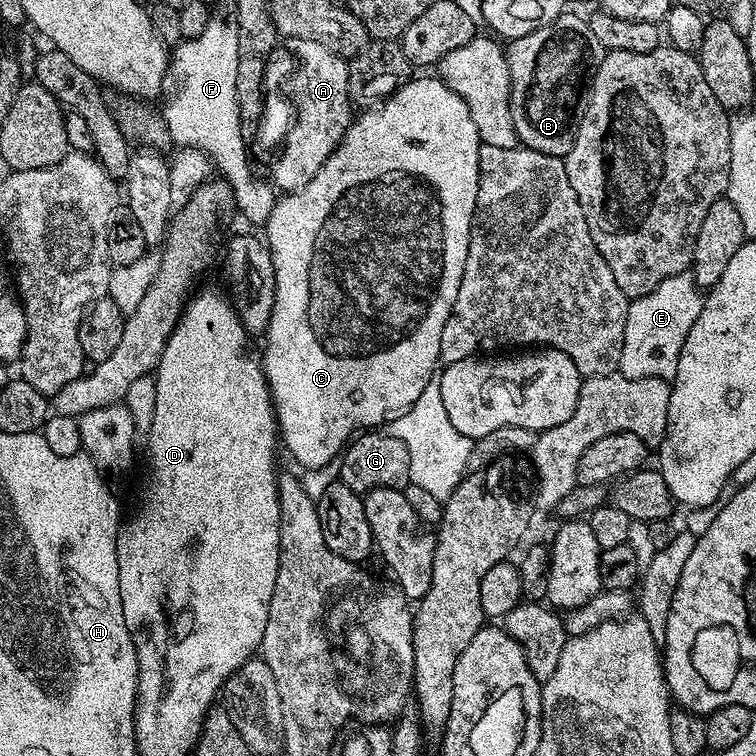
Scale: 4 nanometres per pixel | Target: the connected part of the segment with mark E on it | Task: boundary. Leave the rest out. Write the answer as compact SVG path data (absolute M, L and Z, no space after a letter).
M688 272L666 278L650 294L637 296L629 303L626 314L624 345L620 359L619 375L626 378L646 378L653 376L669 382L676 379L678 354L690 334L690 326L698 322L698 314L704 308L702 289Z

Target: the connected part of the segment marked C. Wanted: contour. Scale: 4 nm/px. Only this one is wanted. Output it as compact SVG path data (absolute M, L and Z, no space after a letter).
M412 78L386 100L369 107L367 110L361 111L358 118L353 119L352 123L348 125L342 142L334 150L334 154L330 154L330 158L326 158L322 170L318 170L318 174L305 188L299 188L296 192L281 195L277 199L274 210L270 214L266 225L266 231L268 231L266 243L274 262L276 289L274 290L274 310L270 314L268 330L262 337L262 343L264 343L264 348L262 344L262 363L264 366L264 377L268 380L268 389L272 391L272 404L276 407L276 423L278 425L279 439L282 441L283 447L284 444L288 447L289 454L301 464L301 469L321 468L333 463L343 453L346 445L353 439L354 433L357 430L372 430L377 426L387 425L390 418L395 417L397 414L403 412L404 409L410 407L420 397L422 390L426 390L426 386L434 378L434 373L437 371L436 364L439 365L441 363L440 343L442 342L442 330L452 313L454 298L458 298L458 286L462 282L462 274L466 266L466 254L468 253L470 230L472 229L472 215L476 209L476 199L478 198L478 178L480 177L478 158L480 157L480 145L478 126L474 124L474 118L470 116L470 106L466 106L466 102L462 98L458 98L458 94L454 94L454 90L447 88L444 85L444 81L439 78L433 78L433 80L417 80L417 78Z

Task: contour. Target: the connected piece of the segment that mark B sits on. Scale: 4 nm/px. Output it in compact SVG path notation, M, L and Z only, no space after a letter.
M561 14L557 20L511 41L506 48L506 59L510 70L510 114L514 114L514 128L519 143L525 148L533 148L542 154L567 156L578 134L578 126L590 98L594 74L602 62L605 49L594 38L587 19L582 15Z

